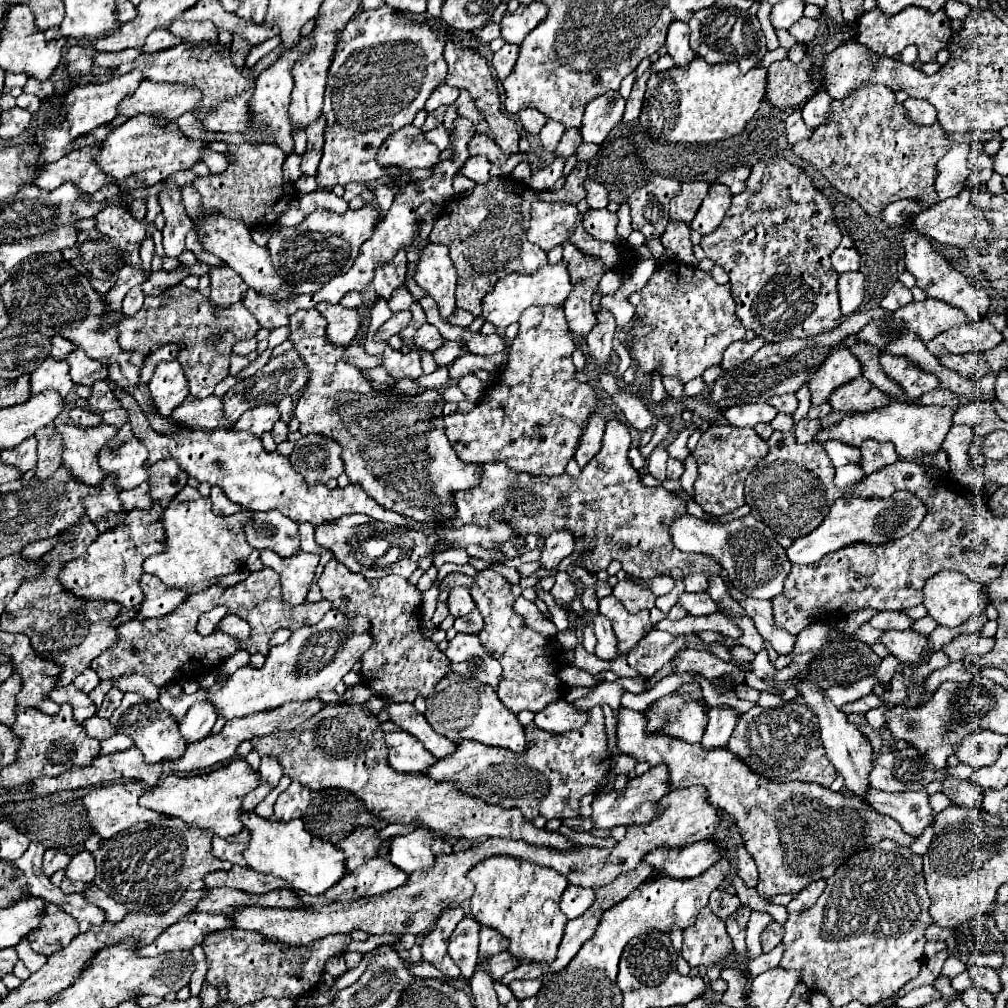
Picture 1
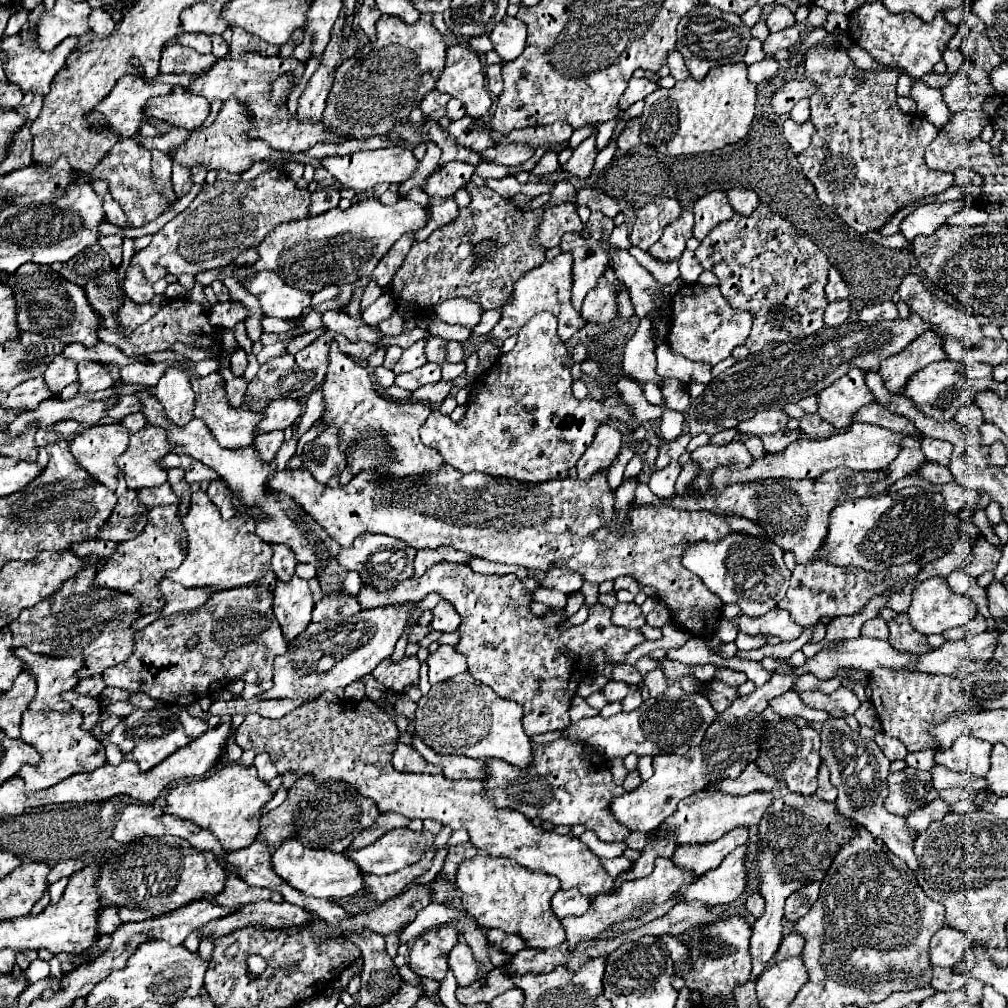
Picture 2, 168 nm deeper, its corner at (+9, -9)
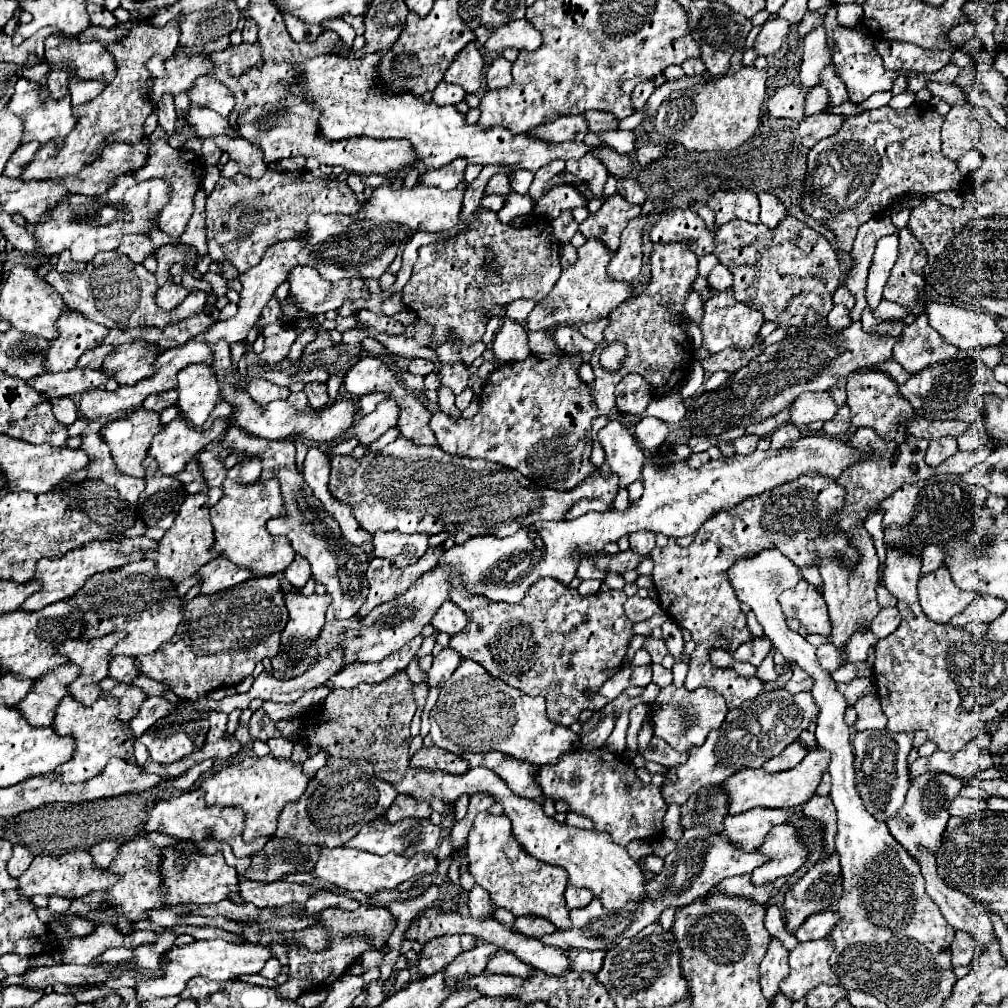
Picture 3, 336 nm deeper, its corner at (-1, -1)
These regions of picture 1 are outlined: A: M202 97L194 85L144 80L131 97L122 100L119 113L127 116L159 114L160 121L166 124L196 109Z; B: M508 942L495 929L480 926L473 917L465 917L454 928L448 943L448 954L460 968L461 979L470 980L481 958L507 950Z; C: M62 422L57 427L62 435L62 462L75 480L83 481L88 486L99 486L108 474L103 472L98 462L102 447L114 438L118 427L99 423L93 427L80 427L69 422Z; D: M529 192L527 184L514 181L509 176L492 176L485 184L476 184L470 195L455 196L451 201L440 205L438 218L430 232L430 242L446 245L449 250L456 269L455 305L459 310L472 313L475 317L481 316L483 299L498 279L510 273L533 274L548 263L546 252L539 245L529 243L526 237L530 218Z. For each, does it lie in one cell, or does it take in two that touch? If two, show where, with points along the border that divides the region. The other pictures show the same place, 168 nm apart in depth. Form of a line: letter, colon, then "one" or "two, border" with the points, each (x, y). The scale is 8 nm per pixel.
A: one
B: two, border (481, 926), (478, 931), (478, 954), (481, 957)
C: one
D: one

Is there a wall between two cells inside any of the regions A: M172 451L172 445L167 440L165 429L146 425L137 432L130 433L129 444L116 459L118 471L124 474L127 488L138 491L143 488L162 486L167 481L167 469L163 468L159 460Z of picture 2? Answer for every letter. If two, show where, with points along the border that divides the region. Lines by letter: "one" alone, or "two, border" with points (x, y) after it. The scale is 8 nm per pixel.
A: one

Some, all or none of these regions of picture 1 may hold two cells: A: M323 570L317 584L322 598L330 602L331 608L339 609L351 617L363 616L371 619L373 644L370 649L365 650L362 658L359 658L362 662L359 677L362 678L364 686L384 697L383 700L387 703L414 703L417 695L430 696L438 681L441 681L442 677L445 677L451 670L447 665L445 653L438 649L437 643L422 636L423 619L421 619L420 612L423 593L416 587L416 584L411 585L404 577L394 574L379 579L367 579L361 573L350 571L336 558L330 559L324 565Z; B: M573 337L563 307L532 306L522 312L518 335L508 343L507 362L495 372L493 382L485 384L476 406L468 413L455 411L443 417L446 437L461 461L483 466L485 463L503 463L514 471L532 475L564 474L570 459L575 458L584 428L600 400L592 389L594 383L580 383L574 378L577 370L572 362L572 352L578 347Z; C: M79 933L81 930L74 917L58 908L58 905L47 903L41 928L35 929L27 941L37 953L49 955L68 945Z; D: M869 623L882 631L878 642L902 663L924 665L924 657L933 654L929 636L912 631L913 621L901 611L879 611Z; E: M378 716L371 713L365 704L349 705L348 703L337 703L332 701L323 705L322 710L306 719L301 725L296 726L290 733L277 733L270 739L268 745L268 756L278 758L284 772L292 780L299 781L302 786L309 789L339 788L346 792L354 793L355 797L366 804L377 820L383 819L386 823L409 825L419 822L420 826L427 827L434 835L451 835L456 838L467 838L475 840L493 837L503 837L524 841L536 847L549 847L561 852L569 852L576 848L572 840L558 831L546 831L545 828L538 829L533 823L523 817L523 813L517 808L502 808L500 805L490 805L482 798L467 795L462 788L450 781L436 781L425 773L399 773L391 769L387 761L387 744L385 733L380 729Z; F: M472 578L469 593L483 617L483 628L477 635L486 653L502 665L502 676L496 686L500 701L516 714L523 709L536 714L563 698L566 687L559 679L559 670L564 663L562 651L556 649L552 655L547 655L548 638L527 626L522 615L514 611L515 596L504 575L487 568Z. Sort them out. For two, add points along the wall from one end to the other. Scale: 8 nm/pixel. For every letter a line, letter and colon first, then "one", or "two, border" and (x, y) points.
A: one
B: one
C: one
D: two, border (910, 629), (888, 629), (882, 632)
E: one
F: one

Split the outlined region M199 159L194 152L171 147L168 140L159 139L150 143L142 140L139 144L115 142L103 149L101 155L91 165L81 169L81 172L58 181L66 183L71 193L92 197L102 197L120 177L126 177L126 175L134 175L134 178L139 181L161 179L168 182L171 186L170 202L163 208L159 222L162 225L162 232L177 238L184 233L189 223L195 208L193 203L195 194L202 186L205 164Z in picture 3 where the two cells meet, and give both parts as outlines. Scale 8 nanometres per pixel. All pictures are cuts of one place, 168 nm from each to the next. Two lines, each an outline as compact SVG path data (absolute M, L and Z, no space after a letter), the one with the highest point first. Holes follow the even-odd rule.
M157 140L156 142L148 143L150 150L150 158L146 165L142 166L134 173L134 178L139 181L161 179L162 181L170 183L171 197L168 205L162 210L159 217L160 225L162 225L162 232L175 238L181 236L185 231L187 223L191 218L195 208L193 203L195 194L201 188L203 176L205 173L205 164L199 160L194 152L185 149L175 149L171 147L168 140Z
M145 140L139 144L115 142L103 149L101 155L81 172L58 181L66 183L71 193L102 197L120 177L134 175L142 169L149 158L149 145Z

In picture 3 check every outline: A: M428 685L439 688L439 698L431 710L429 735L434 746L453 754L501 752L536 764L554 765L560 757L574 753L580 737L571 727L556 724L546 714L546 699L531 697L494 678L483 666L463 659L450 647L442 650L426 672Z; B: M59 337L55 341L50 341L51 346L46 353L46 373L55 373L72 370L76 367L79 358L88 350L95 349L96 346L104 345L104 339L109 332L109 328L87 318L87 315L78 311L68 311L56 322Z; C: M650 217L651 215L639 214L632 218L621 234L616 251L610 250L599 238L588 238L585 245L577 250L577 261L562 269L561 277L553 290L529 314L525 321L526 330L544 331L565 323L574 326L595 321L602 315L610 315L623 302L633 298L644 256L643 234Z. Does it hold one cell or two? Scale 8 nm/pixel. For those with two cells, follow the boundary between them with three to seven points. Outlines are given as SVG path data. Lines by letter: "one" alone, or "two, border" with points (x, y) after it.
A: two, border (463, 659), (451, 674), (441, 689)
B: one
C: two, border (616, 251), (607, 266), (607, 272), (614, 279), (635, 282)

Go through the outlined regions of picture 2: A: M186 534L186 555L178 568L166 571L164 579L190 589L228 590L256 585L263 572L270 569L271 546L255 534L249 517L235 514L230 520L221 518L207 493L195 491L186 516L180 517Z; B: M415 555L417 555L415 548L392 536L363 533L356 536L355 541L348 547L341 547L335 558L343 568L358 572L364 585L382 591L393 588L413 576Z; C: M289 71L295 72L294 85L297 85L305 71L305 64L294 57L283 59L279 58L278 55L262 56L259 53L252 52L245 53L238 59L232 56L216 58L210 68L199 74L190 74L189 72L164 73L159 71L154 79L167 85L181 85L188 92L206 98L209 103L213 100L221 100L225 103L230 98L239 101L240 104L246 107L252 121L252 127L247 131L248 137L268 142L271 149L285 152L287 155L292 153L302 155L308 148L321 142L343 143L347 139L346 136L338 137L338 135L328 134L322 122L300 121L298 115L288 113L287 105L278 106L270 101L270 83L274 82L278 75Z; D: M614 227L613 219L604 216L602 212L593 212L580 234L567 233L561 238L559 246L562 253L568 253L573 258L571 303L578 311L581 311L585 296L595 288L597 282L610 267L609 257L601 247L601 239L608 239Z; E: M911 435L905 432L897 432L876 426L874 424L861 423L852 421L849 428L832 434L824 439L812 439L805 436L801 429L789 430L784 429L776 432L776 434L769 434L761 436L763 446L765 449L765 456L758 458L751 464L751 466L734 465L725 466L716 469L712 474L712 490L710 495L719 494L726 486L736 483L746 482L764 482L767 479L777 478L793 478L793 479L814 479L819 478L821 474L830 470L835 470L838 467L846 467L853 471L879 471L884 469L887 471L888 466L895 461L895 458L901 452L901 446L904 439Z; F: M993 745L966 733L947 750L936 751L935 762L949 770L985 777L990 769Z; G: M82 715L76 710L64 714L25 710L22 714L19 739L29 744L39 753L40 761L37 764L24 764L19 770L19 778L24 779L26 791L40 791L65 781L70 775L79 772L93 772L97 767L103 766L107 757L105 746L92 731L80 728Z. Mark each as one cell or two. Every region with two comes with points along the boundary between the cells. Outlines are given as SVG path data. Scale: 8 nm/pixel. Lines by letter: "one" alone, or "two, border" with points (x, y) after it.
A: one
B: one
C: one
D: one
E: two, border (804, 436), (795, 439), (779, 453), (766, 453)
F: one
G: one

